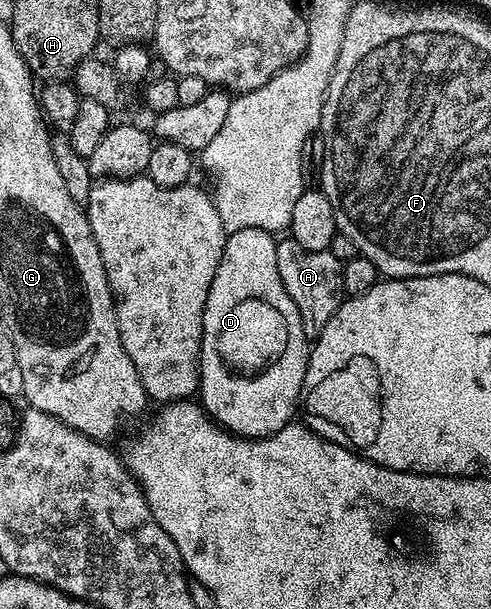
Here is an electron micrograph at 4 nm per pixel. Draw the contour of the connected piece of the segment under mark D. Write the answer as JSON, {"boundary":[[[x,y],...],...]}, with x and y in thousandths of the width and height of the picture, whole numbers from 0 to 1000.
{"boundary":[[[523,374],[462,383],[452,430],[415,504],[407,563],[407,634],[403,657],[418,677],[477,716],[536,719],[597,695],[615,657],[631,555],[621,548],[607,502],[582,483],[566,450],[564,389]]]}

